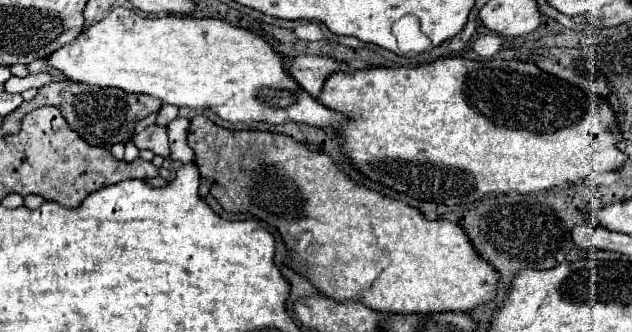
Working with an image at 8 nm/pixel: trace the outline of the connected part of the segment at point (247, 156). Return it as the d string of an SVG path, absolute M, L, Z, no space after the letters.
M199 115L191 121L191 131L187 137L189 147L195 151L195 163L201 171L201 177L211 179L211 193L219 199L219 203L223 205L225 211L229 213L251 213L263 221L267 221L271 227L279 229L285 245L289 251L293 251L295 257L295 267L305 273L311 279L311 283L315 283L315 287L319 287L319 291L323 295L329 295L337 301L359 301L365 307L373 309L373 311L393 311L393 313L443 313L443 311L457 311L457 313L469 313L475 307L485 307L487 303L493 303L497 297L497 283L499 283L499 275L495 275L495 271L491 271L491 263L487 263L487 259L479 259L479 255L475 255L475 247L471 247L471 243L467 243L467 235L463 235L463 231L459 231L457 223L451 221L443 221L443 219L427 219L425 213L421 213L419 209L409 207L403 201L395 201L387 195L381 195L365 185L355 183L347 173L343 173L341 167L337 167L337 163L325 155L321 149L317 147L307 147L305 143L295 141L293 137L287 135L279 135L279 133L267 133L267 131L227 131L217 127L211 119Z

